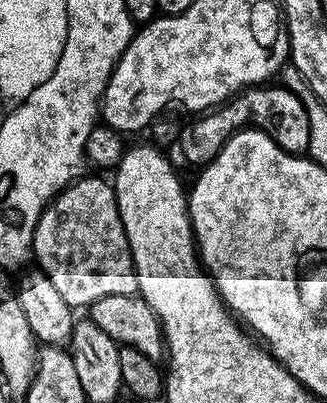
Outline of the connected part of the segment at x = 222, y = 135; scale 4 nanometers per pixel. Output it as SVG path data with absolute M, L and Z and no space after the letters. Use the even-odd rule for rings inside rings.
M271 87L245 89L242 93L235 94L230 101L225 101L223 104L215 106L214 109L188 120L191 122L186 122L183 125L183 130L179 136L178 152L183 152L183 157L189 164L195 165L194 167L202 167L211 162L219 154L223 144L235 133L238 133L240 129L254 127L260 129L263 133L269 134L286 153L306 154L309 147L309 115L305 111L301 99L297 99L297 95L293 95L289 90L282 87L267 88Z

